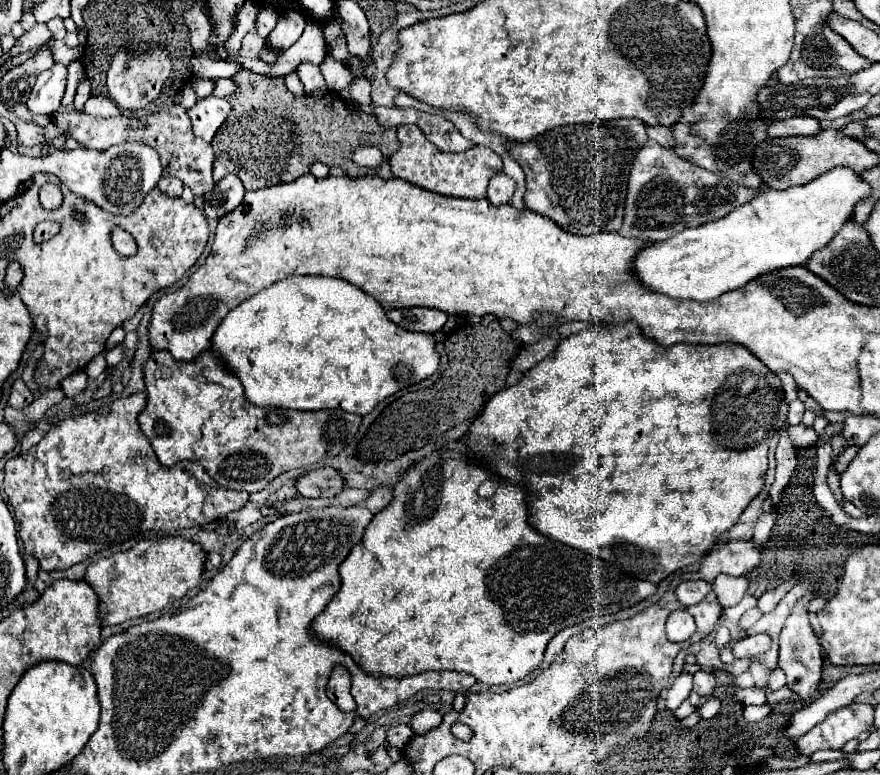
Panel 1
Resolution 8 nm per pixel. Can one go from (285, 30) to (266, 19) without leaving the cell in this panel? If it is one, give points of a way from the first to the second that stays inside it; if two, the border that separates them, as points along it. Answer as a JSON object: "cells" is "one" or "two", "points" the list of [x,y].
{"cells":"two","points":[[266,39],[268,38],[268,35],[270,35],[270,33],[274,30],[274,27],[276,27],[280,15]]}

